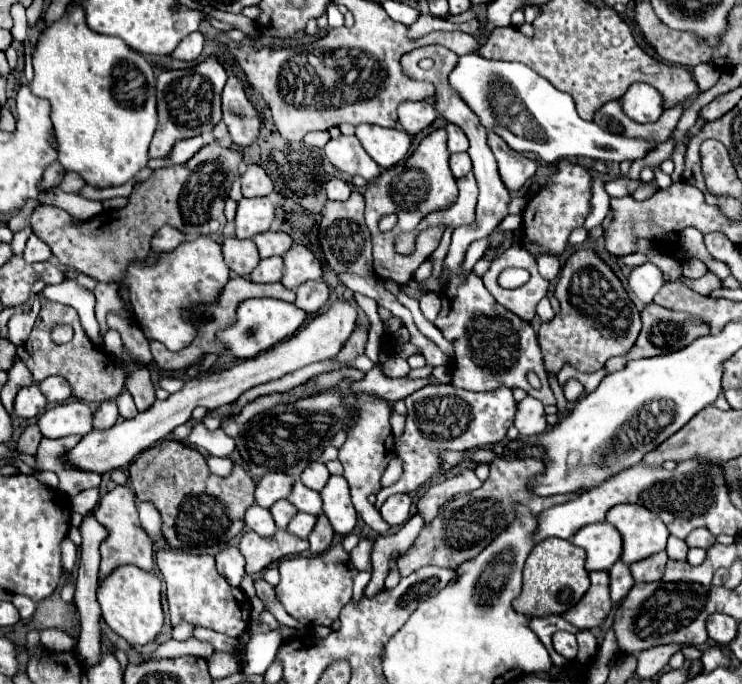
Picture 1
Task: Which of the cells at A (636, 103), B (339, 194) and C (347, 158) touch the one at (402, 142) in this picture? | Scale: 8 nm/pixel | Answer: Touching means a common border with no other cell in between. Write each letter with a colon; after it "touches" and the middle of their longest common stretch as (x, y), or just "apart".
A: apart
B: apart
C: touches (367, 152)

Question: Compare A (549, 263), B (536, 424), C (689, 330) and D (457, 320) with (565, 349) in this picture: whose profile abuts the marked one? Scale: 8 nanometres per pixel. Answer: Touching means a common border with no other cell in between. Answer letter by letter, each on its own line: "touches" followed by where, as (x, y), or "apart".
A: touches (558, 274)
B: apart
C: touches (638, 334)
D: touches (541, 355)

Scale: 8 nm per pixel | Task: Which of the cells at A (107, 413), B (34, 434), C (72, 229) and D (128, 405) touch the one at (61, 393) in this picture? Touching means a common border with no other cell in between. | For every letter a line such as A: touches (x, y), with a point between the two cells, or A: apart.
A: apart
B: apart
C: apart
D: apart

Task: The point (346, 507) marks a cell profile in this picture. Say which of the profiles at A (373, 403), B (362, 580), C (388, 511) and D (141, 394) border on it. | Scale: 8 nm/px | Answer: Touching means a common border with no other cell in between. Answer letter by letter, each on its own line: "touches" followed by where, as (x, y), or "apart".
A: touches (350, 495)
B: apart
C: apart
D: apart

